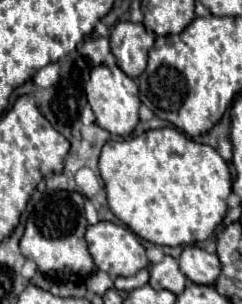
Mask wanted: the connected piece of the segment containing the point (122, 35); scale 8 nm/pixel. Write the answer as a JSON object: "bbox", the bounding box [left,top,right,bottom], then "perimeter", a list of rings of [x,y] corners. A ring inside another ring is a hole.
{"bbox":[111,21,155,79],"perimeter":[[[123,21],[111,31],[111,51],[117,65],[131,77],[137,79],[147,67],[147,53],[153,47],[155,35],[141,23]]]}

